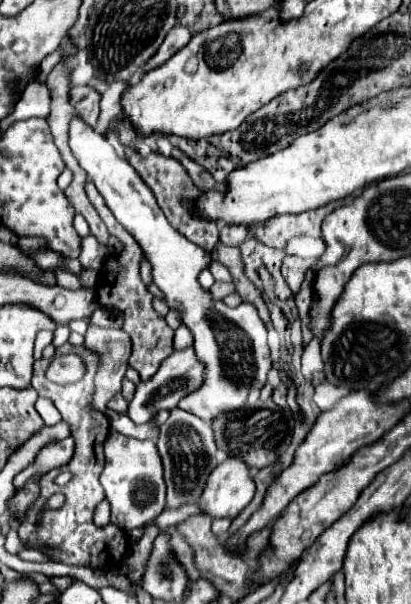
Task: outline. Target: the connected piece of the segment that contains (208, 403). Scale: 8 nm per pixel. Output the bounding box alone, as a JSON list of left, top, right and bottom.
[70,117,272,421]

